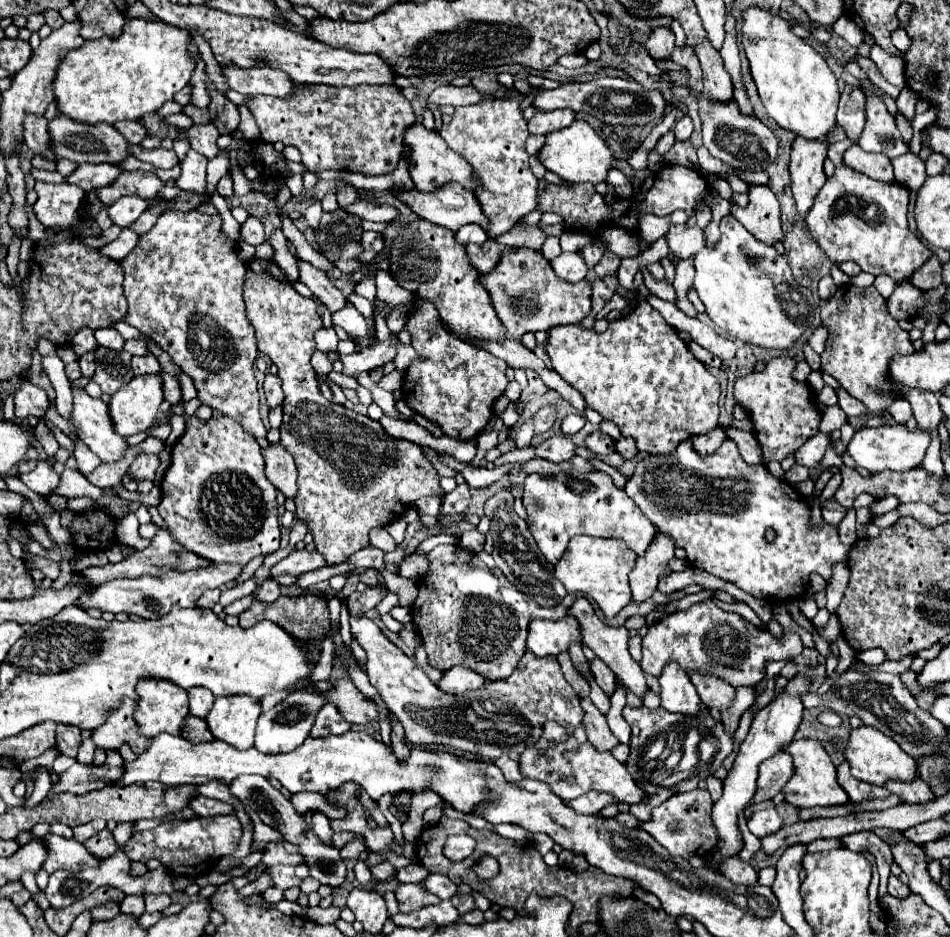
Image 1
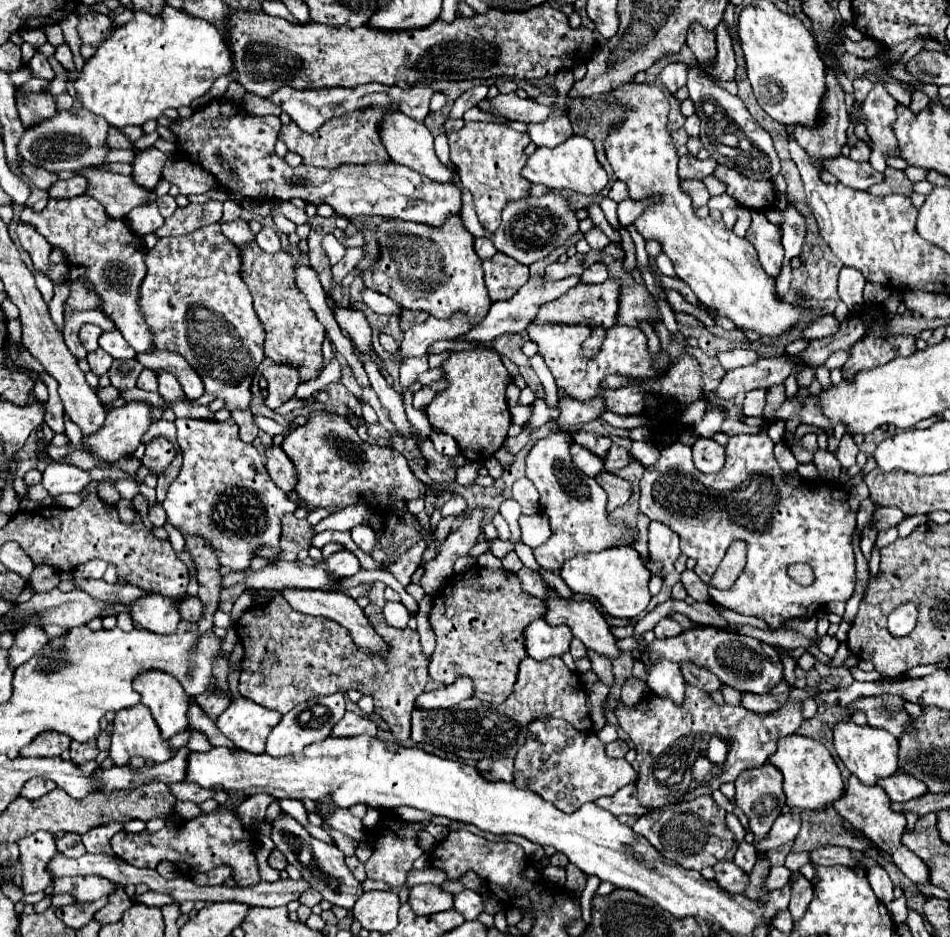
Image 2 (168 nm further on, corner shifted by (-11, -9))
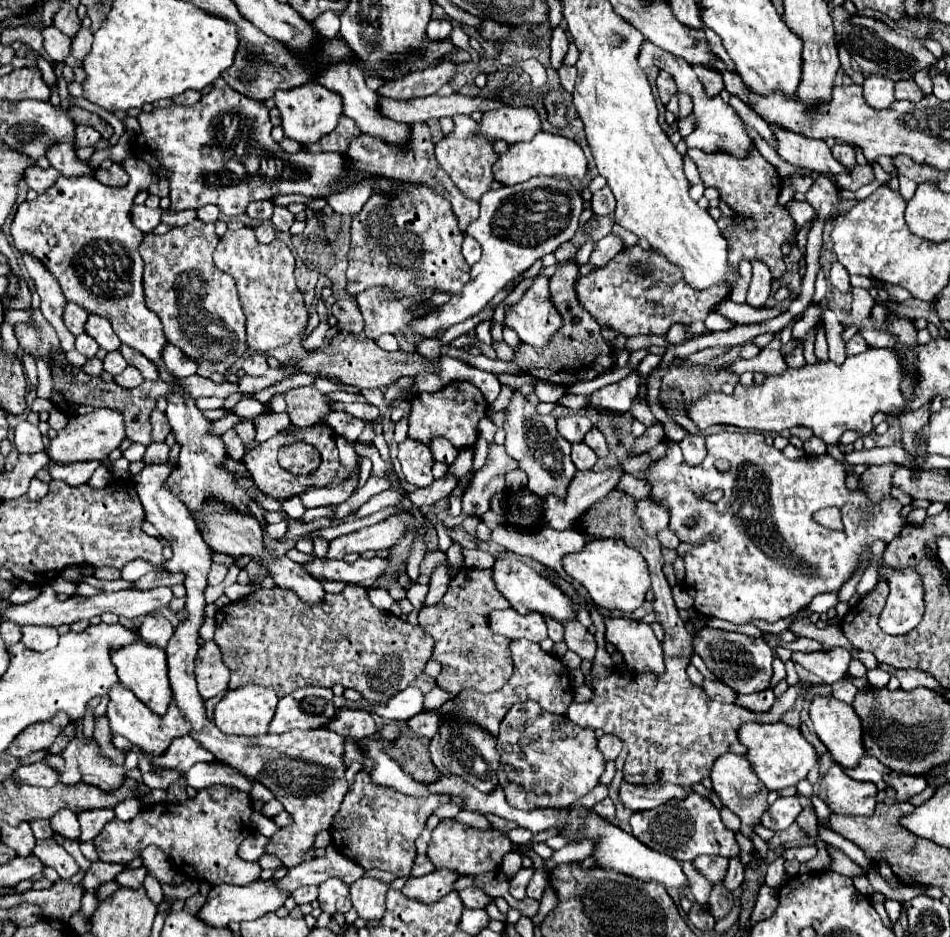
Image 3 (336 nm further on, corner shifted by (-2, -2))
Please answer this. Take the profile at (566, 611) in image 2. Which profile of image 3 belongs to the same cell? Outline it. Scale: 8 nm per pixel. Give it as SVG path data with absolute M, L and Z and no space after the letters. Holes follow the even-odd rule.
M498 558L492 568L494 574L494 584L498 586L498 592L510 602L510 606L518 614L530 614L530 612L540 612L540 614L550 614L554 620L564 622L564 620L576 620L576 610L572 600L558 588L554 586L548 578L526 566L524 562L516 558Z

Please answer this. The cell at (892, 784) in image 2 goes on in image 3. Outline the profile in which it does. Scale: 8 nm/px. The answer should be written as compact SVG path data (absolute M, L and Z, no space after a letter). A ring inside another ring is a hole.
M862 756L862 762L858 762L858 766L854 766L854 770L844 770L850 778L854 780L862 780L862 782L878 782L882 778L888 778L888 768L882 766L876 758L872 756Z

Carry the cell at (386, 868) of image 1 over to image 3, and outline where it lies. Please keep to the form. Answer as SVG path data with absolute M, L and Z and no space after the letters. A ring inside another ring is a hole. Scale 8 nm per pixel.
M416 856L412 876L424 876L424 874L430 874L432 870L434 870L434 864L430 864L430 860L426 856Z

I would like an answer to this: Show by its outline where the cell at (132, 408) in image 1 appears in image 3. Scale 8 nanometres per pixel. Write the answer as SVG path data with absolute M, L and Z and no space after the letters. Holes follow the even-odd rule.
M94 410L86 416L70 416L68 424L58 430L58 436L50 440L46 454L52 462L58 464L74 464L74 462L86 462L86 460L106 460L112 450L120 446L124 440L124 418L116 410Z

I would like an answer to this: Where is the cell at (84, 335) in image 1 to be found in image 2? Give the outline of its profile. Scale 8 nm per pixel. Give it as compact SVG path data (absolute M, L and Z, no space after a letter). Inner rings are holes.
M83 325L83 327L81 327L81 331L79 331L79 339L81 339L83 347L87 349L87 353L99 349L99 343L97 343L97 341L99 341L101 333L103 333L103 329L97 327L97 325Z

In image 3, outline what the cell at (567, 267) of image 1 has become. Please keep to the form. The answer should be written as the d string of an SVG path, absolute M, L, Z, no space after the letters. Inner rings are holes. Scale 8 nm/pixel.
M608 234L606 238L596 242L596 248L590 256L590 262L594 266L606 266L618 252L622 252L622 248L624 248L624 240L616 234Z

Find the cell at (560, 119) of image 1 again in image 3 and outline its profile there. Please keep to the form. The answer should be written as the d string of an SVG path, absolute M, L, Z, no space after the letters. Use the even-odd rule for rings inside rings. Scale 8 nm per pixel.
M508 108L488 110L478 122L480 136L490 140L504 140L506 144L526 142L540 132L540 118L534 108Z

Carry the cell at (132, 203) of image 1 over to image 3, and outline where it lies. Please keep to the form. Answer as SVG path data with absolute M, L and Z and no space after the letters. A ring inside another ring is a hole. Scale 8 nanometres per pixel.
M132 206L132 212L130 212L130 216L132 216L132 222L144 232L144 234L148 234L148 232L152 232L158 224L160 224L160 210L150 210L148 206Z

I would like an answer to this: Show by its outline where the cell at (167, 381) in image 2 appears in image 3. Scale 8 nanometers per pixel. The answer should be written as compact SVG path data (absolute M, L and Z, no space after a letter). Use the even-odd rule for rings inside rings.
M120 346L118 350L124 354L124 358L126 358L126 362L128 362L130 366L134 366L134 368L138 368L138 370L142 372L142 376L144 376L146 380L158 380L158 370L156 370L156 366L154 366L146 356L138 354L138 352L136 352L134 348L130 348L130 346Z

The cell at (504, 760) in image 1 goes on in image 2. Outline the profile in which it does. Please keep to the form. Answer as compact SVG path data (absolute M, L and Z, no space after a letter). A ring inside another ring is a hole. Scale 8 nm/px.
M483 759L477 763L479 773L489 781L513 781L513 761L511 759Z

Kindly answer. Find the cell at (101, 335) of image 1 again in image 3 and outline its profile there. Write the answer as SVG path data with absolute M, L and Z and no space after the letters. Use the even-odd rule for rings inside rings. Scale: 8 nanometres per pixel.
M92 314L92 316L88 318L84 330L86 330L86 334L90 334L90 336L100 344L100 348L104 348L104 350L108 350L108 352L120 348L120 340L118 340L118 336L114 334L110 322L106 322L106 318Z

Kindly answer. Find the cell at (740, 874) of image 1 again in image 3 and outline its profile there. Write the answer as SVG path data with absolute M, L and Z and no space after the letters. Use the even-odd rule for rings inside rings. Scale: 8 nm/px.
M694 858L694 868L712 884L718 884L724 880L726 870L728 870L728 858Z

